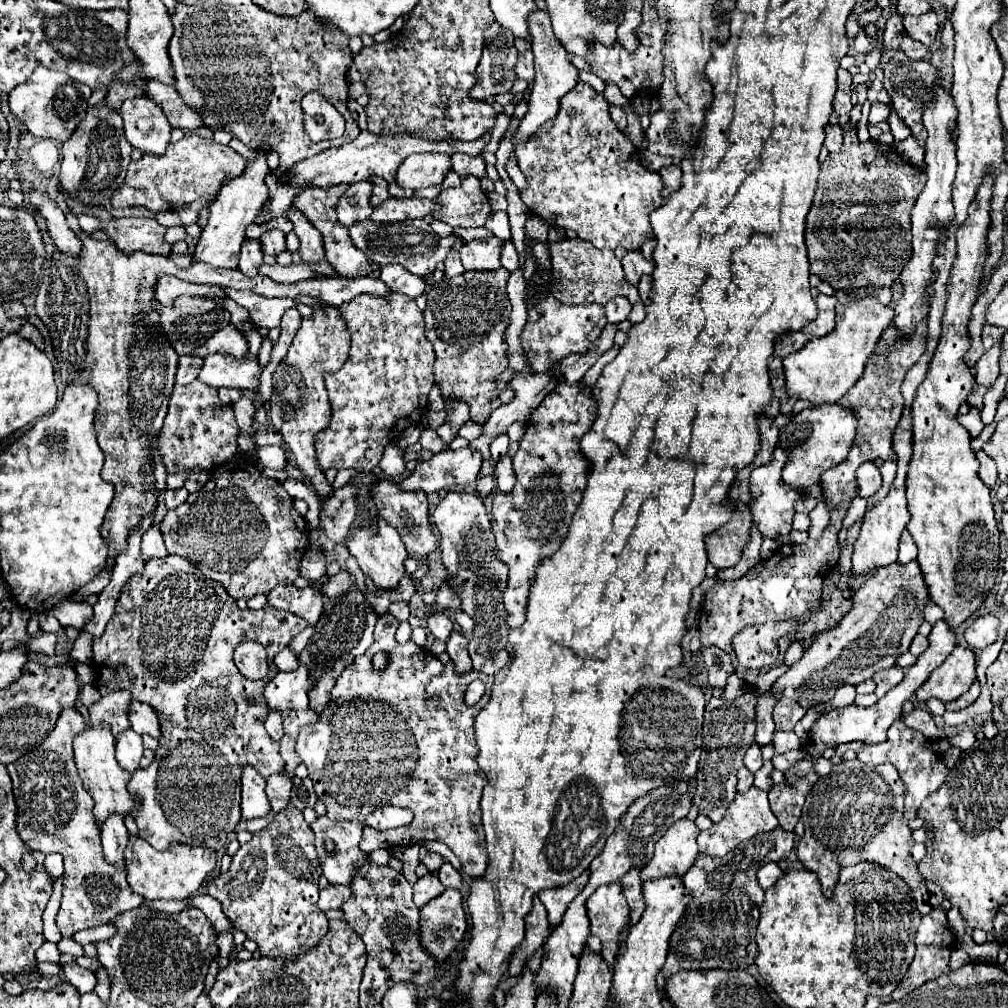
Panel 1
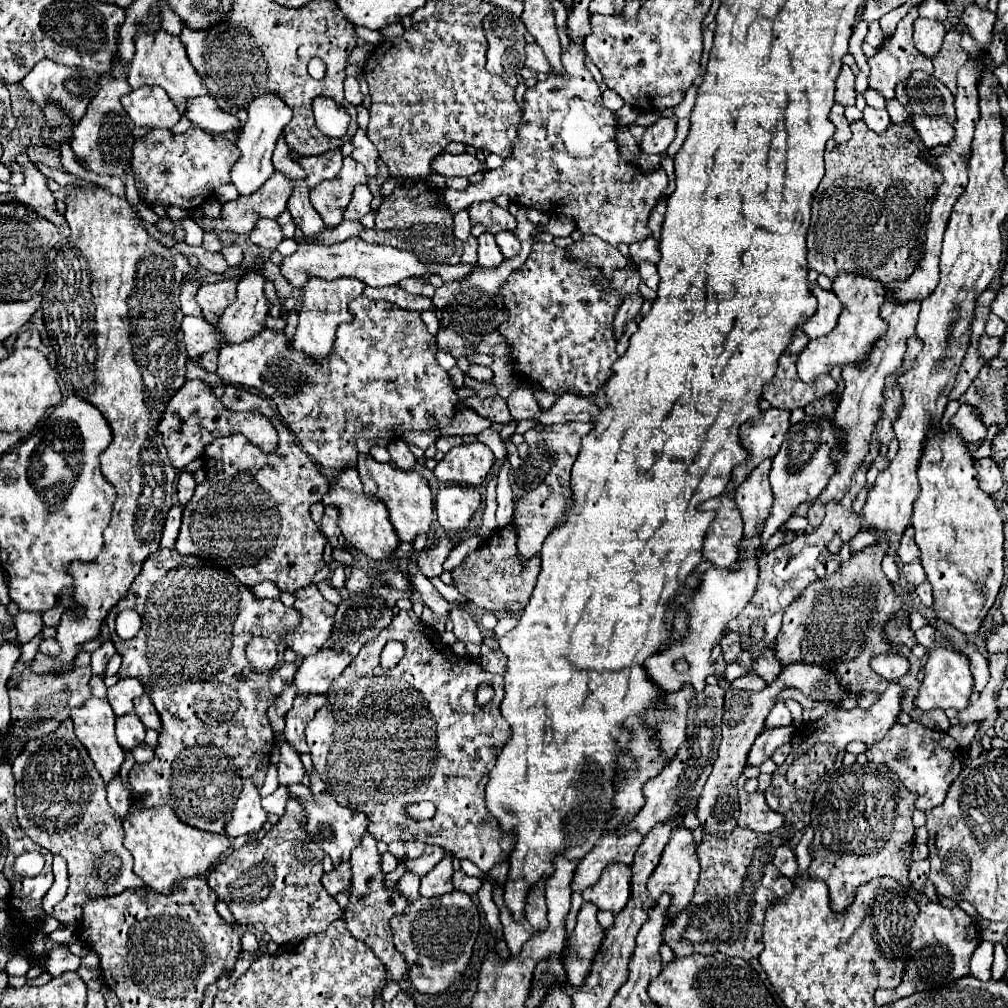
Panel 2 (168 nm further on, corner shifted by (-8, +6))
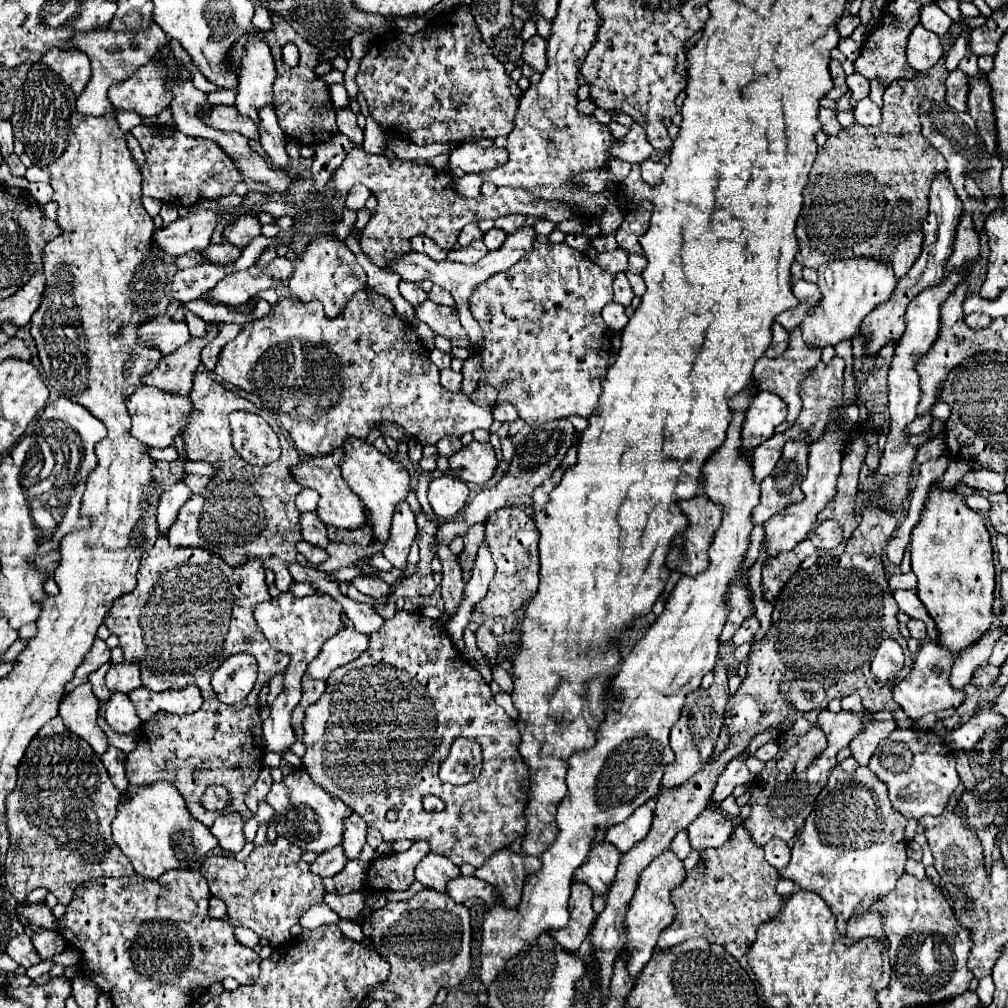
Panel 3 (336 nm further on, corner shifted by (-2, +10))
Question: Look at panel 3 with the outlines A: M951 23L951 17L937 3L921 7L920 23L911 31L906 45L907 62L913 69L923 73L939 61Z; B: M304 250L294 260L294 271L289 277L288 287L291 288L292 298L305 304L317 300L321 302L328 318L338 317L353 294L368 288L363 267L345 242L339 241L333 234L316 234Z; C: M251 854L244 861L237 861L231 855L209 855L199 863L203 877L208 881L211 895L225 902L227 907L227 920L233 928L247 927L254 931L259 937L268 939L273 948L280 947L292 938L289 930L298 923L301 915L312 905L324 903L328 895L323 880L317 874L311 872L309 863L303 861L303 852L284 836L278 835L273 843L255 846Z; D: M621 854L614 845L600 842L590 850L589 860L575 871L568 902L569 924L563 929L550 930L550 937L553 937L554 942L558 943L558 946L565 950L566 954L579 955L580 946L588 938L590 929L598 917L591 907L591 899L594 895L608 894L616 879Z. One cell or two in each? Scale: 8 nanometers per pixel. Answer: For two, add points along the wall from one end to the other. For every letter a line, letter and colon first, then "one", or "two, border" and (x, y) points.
A: two, border (920, 21), (927, 29), (932, 30), (943, 39)
B: one
C: one
D: two, border (574, 879), (579, 879), (594, 894)

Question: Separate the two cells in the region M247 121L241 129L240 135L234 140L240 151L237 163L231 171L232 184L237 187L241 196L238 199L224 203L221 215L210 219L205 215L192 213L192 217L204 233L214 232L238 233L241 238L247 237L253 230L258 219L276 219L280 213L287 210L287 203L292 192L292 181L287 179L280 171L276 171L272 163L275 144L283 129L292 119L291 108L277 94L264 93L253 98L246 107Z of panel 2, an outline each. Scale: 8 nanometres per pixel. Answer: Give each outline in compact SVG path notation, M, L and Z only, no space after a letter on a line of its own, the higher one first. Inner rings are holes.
M264 93L253 98L246 107L247 121L240 135L234 140L240 151L237 163L231 171L232 184L237 187L241 196L251 195L259 191L267 179L276 171L272 163L275 144L283 129L292 119L291 108L277 94Z
M275 171L259 191L255 191L255 193L251 195L239 196L238 199L224 203L224 205L222 205L221 215L216 219L210 219L205 215L199 216L197 213L192 213L192 217L204 233L211 231L217 234L229 231L229 233L238 233L241 238L246 238L248 233L253 230L255 223L258 223L258 219L268 218L275 220L280 213L287 210L292 185L293 183L290 179L287 179L280 171Z

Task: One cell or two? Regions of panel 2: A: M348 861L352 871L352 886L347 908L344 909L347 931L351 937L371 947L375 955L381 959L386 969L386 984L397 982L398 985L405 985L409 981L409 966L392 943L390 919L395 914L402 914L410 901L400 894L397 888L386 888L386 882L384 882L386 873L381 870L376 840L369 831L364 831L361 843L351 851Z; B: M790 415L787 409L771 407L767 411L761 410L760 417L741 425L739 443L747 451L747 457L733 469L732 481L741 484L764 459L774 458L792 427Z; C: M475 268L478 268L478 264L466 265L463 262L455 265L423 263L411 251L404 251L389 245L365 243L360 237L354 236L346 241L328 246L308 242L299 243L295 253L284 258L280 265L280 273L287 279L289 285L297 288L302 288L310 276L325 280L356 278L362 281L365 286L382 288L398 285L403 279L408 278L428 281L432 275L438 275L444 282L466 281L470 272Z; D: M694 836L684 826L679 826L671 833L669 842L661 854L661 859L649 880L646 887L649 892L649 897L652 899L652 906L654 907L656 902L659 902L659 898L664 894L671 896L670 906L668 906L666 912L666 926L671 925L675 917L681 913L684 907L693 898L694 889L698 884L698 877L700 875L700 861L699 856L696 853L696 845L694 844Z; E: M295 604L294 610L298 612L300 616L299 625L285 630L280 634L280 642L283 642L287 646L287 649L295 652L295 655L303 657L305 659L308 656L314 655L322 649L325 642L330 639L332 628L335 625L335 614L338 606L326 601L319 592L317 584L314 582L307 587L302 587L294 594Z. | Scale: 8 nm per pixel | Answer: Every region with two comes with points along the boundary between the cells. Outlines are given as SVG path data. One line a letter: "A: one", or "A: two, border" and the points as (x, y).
A: one
B: one
C: one
D: one
E: one

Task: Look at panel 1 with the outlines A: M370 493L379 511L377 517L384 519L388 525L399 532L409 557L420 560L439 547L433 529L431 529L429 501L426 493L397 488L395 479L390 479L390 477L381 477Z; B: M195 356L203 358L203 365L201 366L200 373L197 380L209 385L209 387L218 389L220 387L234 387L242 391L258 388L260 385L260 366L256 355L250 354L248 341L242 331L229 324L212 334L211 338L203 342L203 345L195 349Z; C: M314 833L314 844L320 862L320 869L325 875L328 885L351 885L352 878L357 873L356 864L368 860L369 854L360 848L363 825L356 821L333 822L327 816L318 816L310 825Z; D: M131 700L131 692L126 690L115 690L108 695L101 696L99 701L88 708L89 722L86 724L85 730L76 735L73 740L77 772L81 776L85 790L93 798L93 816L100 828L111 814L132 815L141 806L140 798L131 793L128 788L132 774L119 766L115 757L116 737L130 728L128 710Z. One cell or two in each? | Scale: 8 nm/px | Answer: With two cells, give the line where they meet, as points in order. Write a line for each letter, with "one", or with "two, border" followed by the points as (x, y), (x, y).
A: one
B: two, border (249, 354), (244, 357), (238, 357), (224, 352), (215, 352), (207, 354), (203, 358)
C: one
D: two, border (88, 723), (95, 726), (105, 725), (115, 737)

